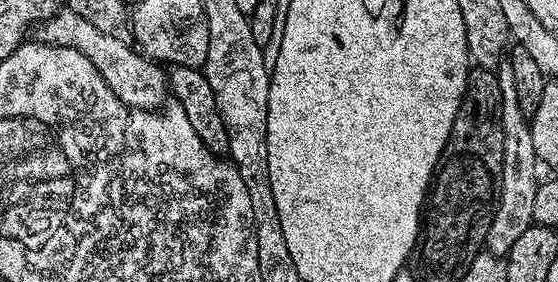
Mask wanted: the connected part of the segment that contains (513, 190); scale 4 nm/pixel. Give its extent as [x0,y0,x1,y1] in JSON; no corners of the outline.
[485,62,542,257]

